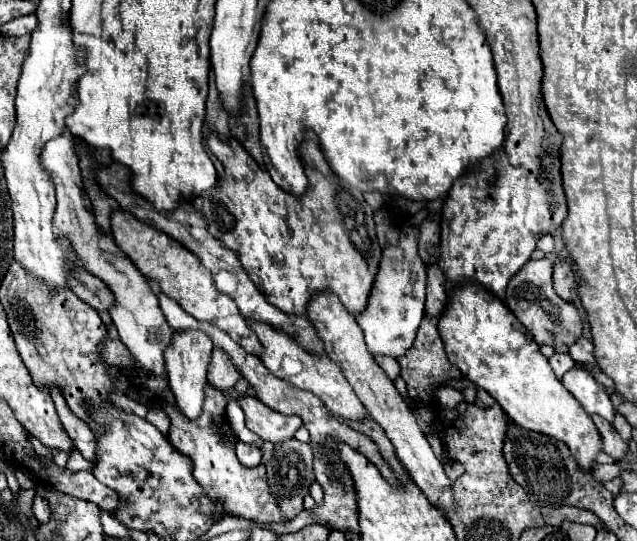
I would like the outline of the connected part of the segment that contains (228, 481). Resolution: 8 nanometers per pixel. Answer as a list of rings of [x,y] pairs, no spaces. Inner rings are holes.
[[[207,386],[205,390],[205,406],[203,406],[203,414],[193,422],[193,420],[185,420],[185,416],[181,416],[181,412],[177,408],[171,408],[163,398],[161,400],[153,400],[157,404],[161,404],[165,408],[165,412],[171,418],[171,430],[169,430],[169,442],[185,456],[189,456],[193,460],[193,476],[199,482],[199,486],[207,492],[207,496],[213,502],[221,502],[223,504],[223,512],[227,516],[239,516],[245,520],[253,520],[257,524],[285,524],[289,522],[285,518],[285,514],[279,508],[279,502],[269,486],[267,474],[265,474],[265,466],[257,466],[257,468],[245,468],[243,464],[239,464],[237,456],[235,456],[235,444],[237,444],[237,436],[233,434],[233,430],[229,428],[229,422],[225,420],[225,396],[223,392],[217,392],[215,388]]]

